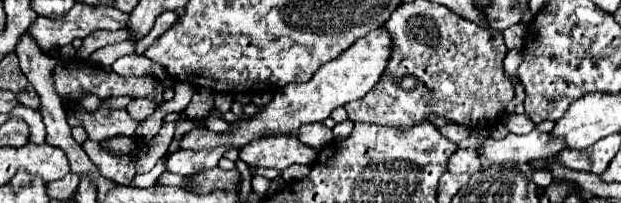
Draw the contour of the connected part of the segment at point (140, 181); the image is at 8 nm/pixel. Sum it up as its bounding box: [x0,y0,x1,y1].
[131,157,167,187]

